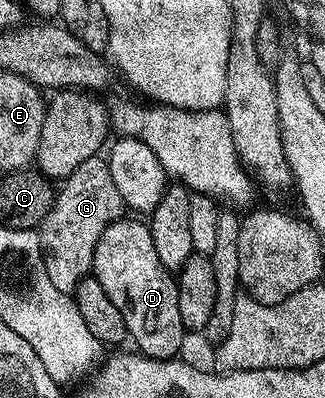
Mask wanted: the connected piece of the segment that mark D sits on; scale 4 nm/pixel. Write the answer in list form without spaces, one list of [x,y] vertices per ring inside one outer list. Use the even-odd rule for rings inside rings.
[[[129,216],[108,224],[104,236],[100,236],[100,244],[96,244],[92,274],[100,288],[108,292],[108,300],[120,308],[130,338],[139,346],[135,347],[148,358],[173,359],[182,346],[184,335],[178,284],[175,275],[166,270],[164,264],[160,264],[160,256],[156,256],[156,244],[152,244],[149,225]]]

